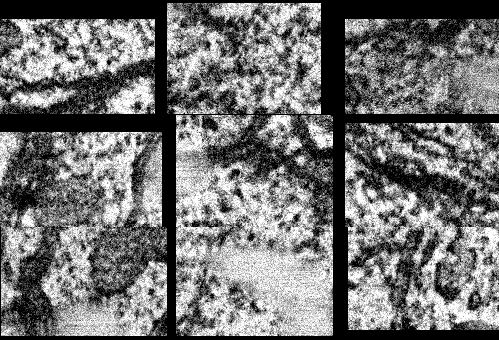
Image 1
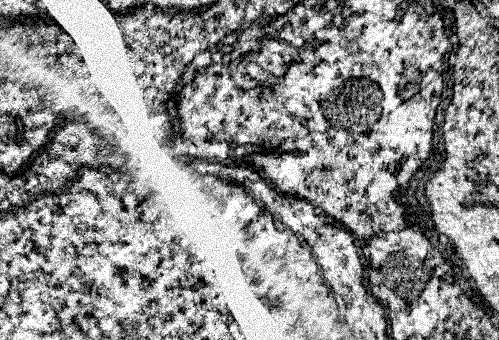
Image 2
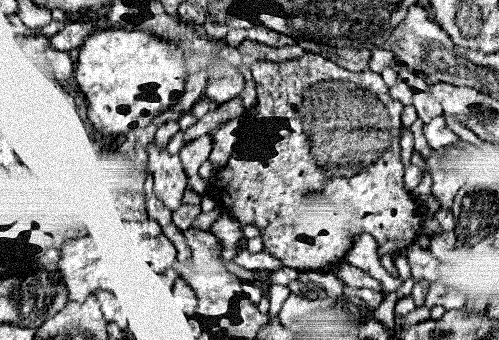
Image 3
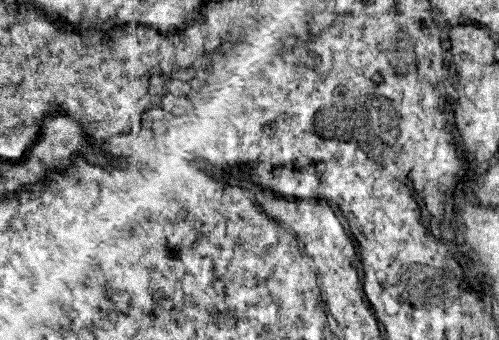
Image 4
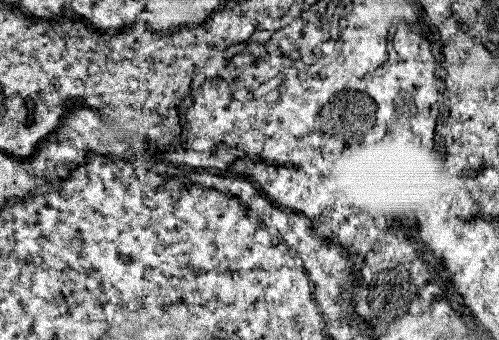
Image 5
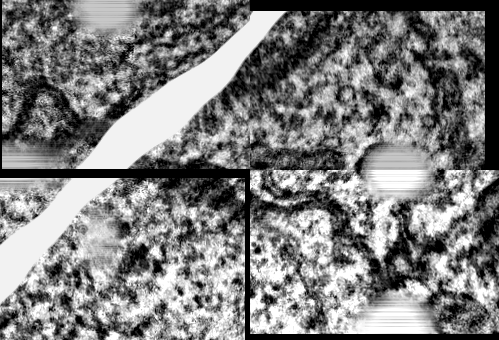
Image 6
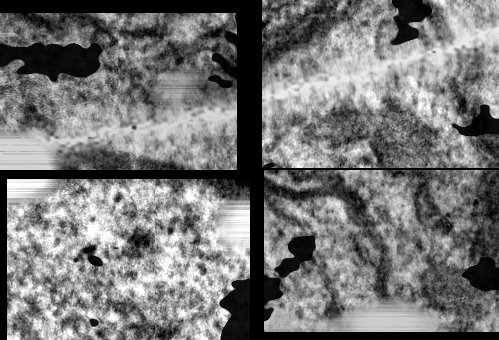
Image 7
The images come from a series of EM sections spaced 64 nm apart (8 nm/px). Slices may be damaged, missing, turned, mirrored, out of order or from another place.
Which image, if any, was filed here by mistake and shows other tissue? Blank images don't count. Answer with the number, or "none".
3

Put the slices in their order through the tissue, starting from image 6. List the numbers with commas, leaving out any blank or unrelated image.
6, 7, 1, 4, 2, 5

